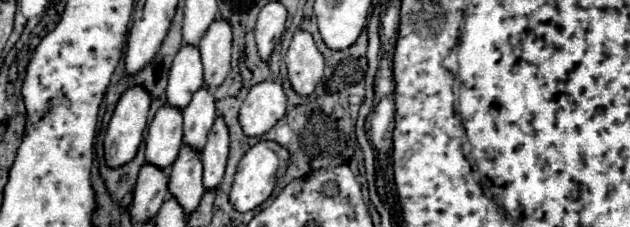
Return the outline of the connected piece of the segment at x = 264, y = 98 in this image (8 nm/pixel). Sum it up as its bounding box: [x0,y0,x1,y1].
[240,82,286,138]

